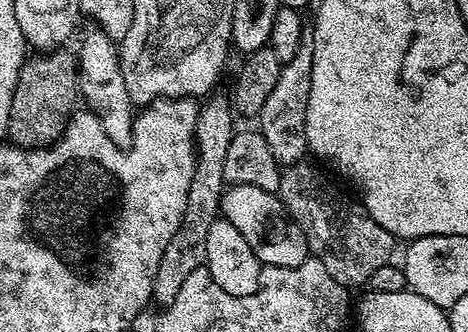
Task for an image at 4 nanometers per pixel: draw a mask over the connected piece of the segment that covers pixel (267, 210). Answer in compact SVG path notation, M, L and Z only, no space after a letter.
M228 185L223 191L221 214L241 236L245 236L245 240L249 240L249 248L253 248L263 266L300 266L308 261L309 247L303 227L292 219L272 191Z

